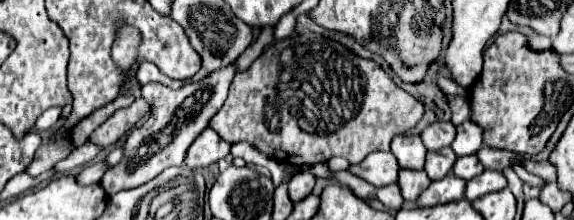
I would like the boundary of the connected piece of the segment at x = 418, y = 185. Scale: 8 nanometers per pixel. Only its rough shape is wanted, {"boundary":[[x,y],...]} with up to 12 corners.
{"boundary":[[400,169],[398,185],[406,203],[414,203],[432,181],[424,171]]}

